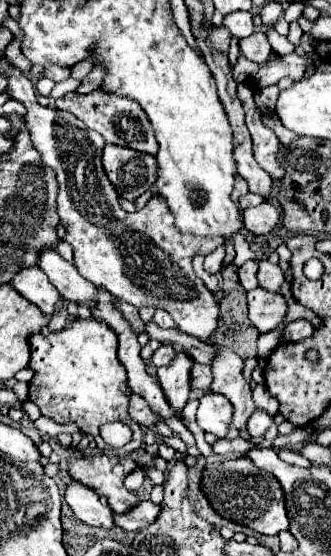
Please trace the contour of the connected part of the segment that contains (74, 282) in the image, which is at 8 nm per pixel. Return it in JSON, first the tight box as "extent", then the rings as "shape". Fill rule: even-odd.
{"extent":[37,247,97,309],"shape":[[[43,247],[43,255],[39,255],[37,267],[43,269],[43,273],[67,301],[75,301],[89,309],[95,305],[93,297],[97,293],[97,287],[83,279],[75,265],[67,263],[55,249]]]}

